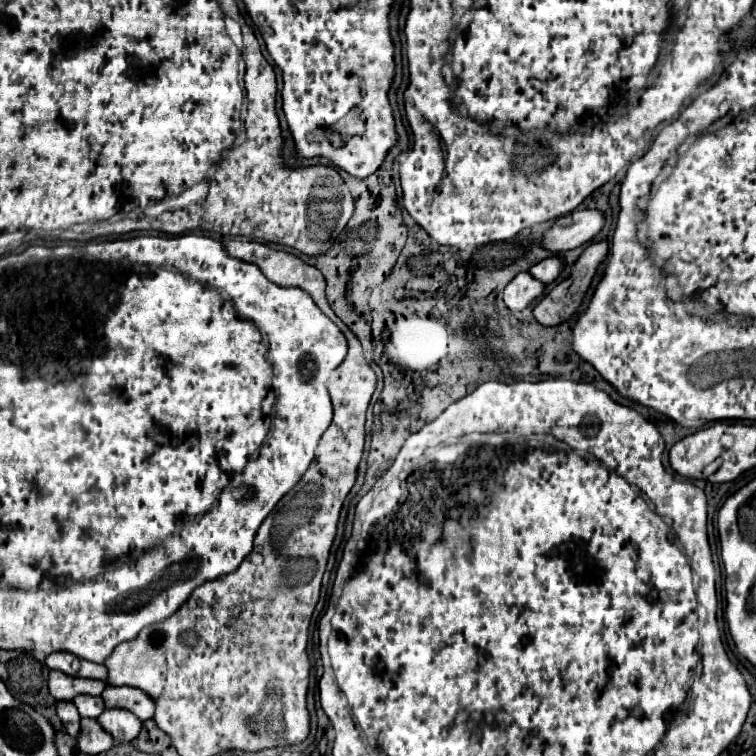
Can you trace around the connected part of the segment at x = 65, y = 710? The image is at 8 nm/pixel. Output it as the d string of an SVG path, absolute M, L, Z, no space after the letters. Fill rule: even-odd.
M58 701L56 703L56 713L62 719L68 735L78 737L80 733L80 713L72 701Z

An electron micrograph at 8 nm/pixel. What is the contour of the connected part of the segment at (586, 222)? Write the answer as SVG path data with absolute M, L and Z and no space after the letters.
M582 209L572 211L568 217L560 217L554 227L542 237L542 247L564 253L568 249L580 247L582 243L588 243L592 237L600 233L604 227L604 213L598 209Z

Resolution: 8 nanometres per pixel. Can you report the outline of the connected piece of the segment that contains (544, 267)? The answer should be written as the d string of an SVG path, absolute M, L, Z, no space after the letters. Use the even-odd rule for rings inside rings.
M552 255L552 257L540 261L536 267L532 267L530 275L548 285L554 279L558 279L562 271L564 271L564 257L562 255Z

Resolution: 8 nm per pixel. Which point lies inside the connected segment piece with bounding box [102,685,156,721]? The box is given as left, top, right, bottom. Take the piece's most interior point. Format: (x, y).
(140, 704)

